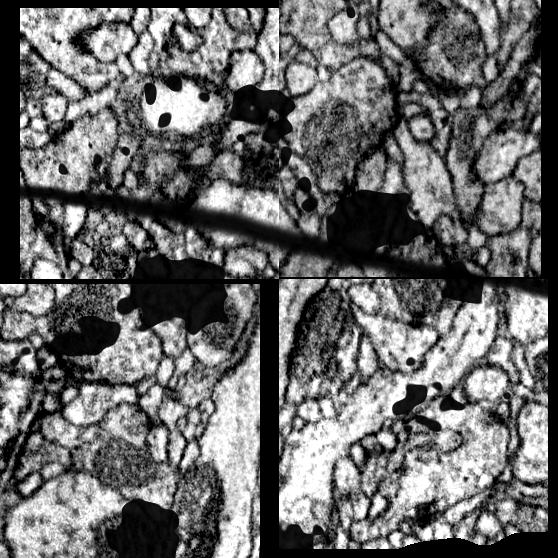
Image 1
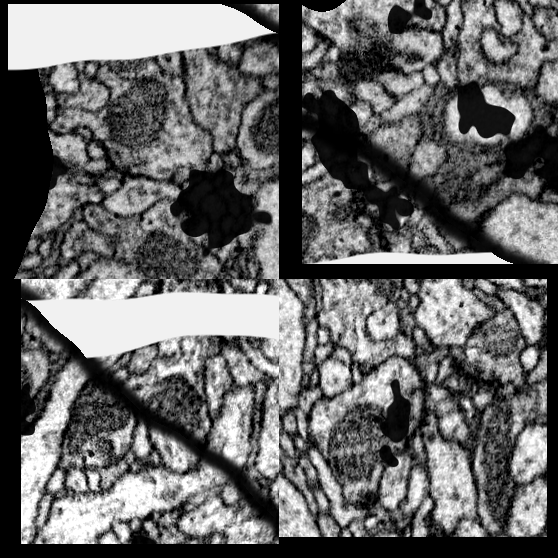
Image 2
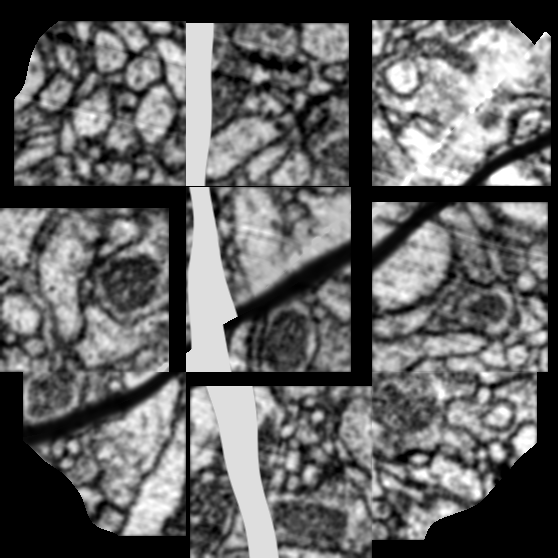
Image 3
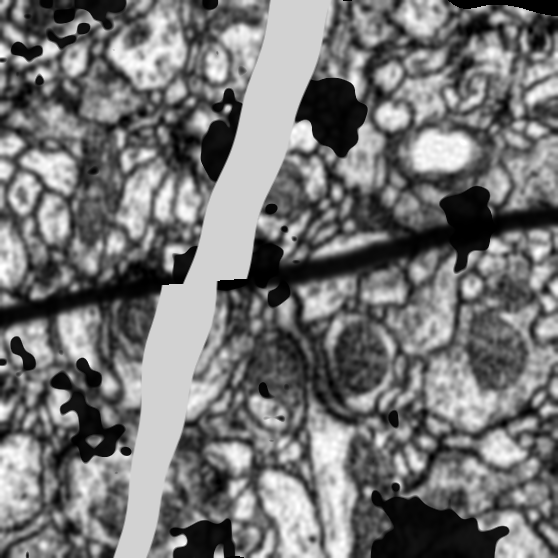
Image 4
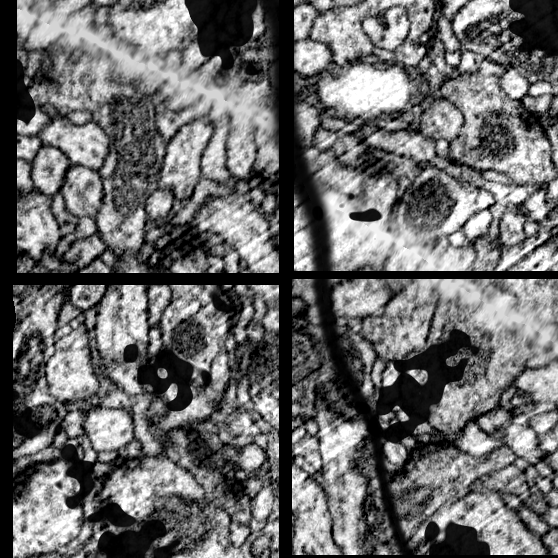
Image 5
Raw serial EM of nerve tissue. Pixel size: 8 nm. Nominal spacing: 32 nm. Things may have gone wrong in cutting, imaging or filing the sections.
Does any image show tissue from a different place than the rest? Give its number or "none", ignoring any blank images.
none

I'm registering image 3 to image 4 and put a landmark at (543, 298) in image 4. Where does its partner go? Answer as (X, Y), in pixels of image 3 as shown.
(483, 389)

